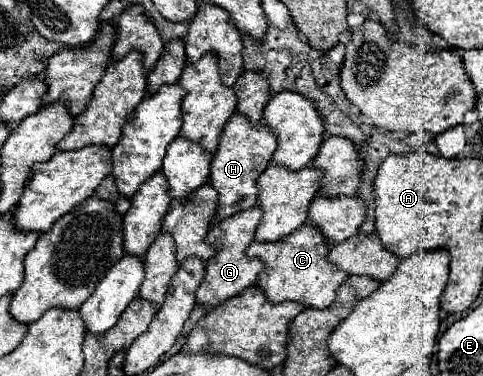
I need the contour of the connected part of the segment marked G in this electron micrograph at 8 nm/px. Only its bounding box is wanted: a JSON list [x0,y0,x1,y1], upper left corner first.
[197,205,263,307]

